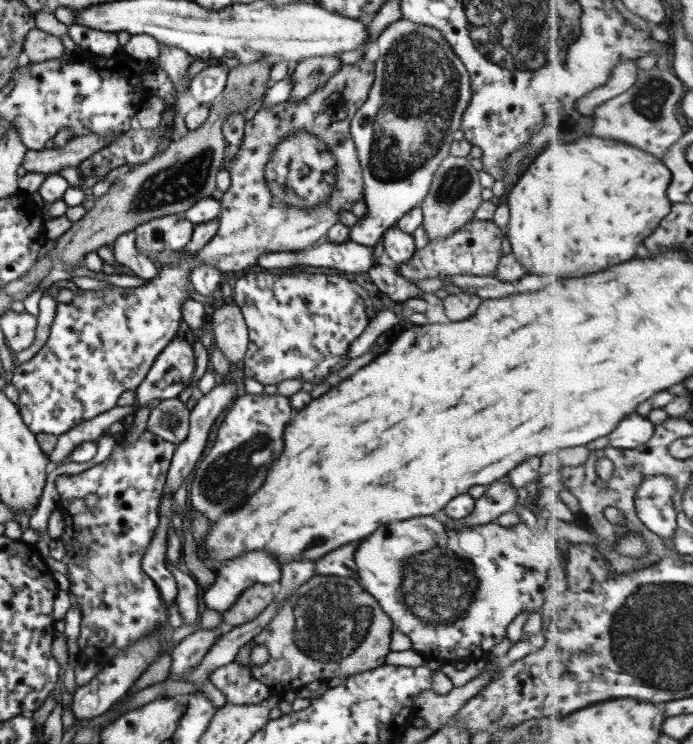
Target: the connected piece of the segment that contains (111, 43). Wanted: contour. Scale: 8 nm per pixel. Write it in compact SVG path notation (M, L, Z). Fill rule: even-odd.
M73 25L68 27L67 34L78 48L88 55L109 57L114 52L121 51L117 43L117 33L114 32Z

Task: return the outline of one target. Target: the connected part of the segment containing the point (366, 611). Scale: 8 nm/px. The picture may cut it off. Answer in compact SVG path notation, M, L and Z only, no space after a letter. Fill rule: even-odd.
M337 575L313 576L303 582L285 602L277 608L275 616L267 626L245 643L236 653L233 662L245 665L249 662L252 646L265 646L269 657L266 662L249 667L251 676L263 683L272 698L281 698L285 693L295 692L300 687L313 681L328 681L333 676L345 678L381 666L385 655L389 653L392 624L389 617L381 610L371 594L367 594L355 578Z

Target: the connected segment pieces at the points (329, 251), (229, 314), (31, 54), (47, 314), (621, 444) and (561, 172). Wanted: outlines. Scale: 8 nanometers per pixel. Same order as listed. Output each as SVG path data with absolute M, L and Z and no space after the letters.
M328 242L309 250L270 253L260 257L256 264L273 272L289 268L335 268L341 273L365 273L372 264L373 247L353 242L334 244Z
M225 302L213 307L206 326L210 327L212 345L229 363L237 363L244 358L249 344L248 332L241 312L235 304Z
M33 27L25 34L22 52L27 55L31 63L53 60L63 54L63 43L59 37Z
M47 294L41 296L41 299L38 301L39 313L36 317L33 342L31 342L29 349L23 350L13 356L15 365L30 360L41 349L41 346L45 344L45 340L47 340L49 334L49 324L51 324L51 320L53 320L53 316L55 316L55 306L57 306L55 297L47 296Z
M635 412L621 421L617 428L608 435L609 446L618 449L635 450L649 442L656 434L656 424L647 417Z
M551 136L543 137L537 144L534 154L524 163L519 178L513 187L507 192L507 210L509 221L506 227L507 233L504 234L509 245L511 245L511 254L523 265L525 274L551 274L551 276L565 276L565 278L577 278L577 276L585 276L585 274L593 274L593 272L601 272L609 266L615 266L619 262L627 262L637 254L637 248L643 244L645 238L649 238L655 228L659 226L659 222L663 218L668 217L672 212L673 202L667 198L667 190L669 184L673 182L673 174L671 170L653 154L635 148L631 144L619 142L619 140L607 140L607 138L597 138L597 136L585 136L579 138L575 144L551 144L549 142Z

